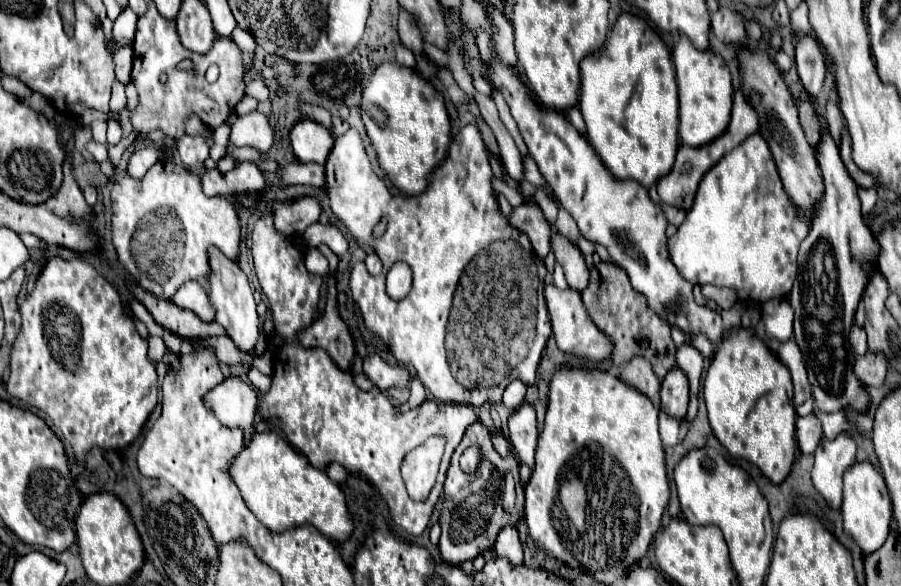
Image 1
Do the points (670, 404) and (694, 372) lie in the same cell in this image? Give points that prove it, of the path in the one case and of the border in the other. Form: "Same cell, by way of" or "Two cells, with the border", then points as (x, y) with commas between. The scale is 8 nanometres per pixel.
Two cells, with the border (676, 367), (683, 371), (684, 375), (688, 376), (690, 386), (688, 412), (681, 422)

